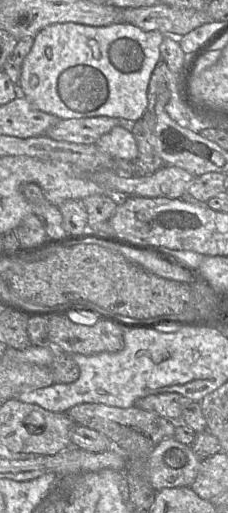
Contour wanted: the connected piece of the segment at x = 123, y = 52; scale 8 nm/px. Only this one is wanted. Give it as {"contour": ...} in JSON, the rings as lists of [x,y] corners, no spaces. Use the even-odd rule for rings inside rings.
{"contour":[[[74,22],[46,26],[33,38],[33,46],[25,57],[20,77],[20,94],[37,109],[59,119],[108,116],[137,121],[147,105],[147,89],[152,72],[161,60],[160,44],[164,34],[144,31],[129,23],[91,26]]]}

